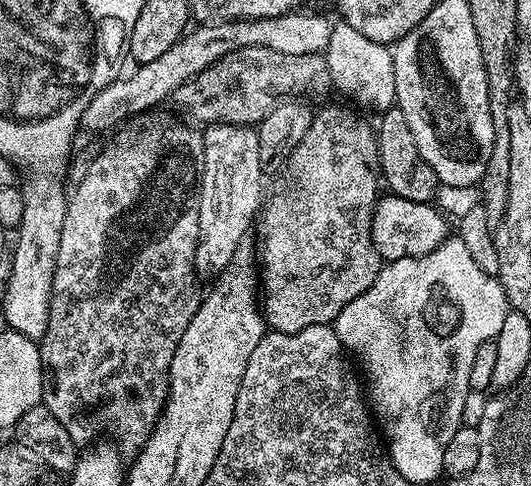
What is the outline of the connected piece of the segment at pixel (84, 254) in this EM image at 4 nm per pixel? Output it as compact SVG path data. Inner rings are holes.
M152 117L145 125L140 125L137 129L128 129L132 127L124 127L115 134L116 138L109 143L108 149L104 149L92 162L88 165L88 170L80 177L80 182L76 185L76 190L71 190L68 197L68 210L66 211L66 219L62 223L62 243L58 243L58 259L54 267L54 283L52 284L52 294L50 295L50 307L48 308L48 326L44 331L44 336L39 342L41 353L41 363L44 366L44 396L42 404L48 408L55 417L58 418L58 423L62 423L62 427L66 427L66 431L70 431L70 439L74 439L77 446L84 447L89 444L99 433L109 433L113 437L115 448L121 454L135 455L143 449L148 442L148 437L154 431L154 427L160 418L160 412L164 409L164 400L168 398L168 368L170 367L170 359L174 359L174 351L178 347L178 339L182 339L182 331L186 331L186 323L190 323L190 319L194 315L194 311L200 306L202 300L201 290L196 290L196 280L198 274L196 272L196 244L200 241L198 235L198 165L192 162L192 144L197 144L198 137L187 129L189 126L183 120L172 117Z

